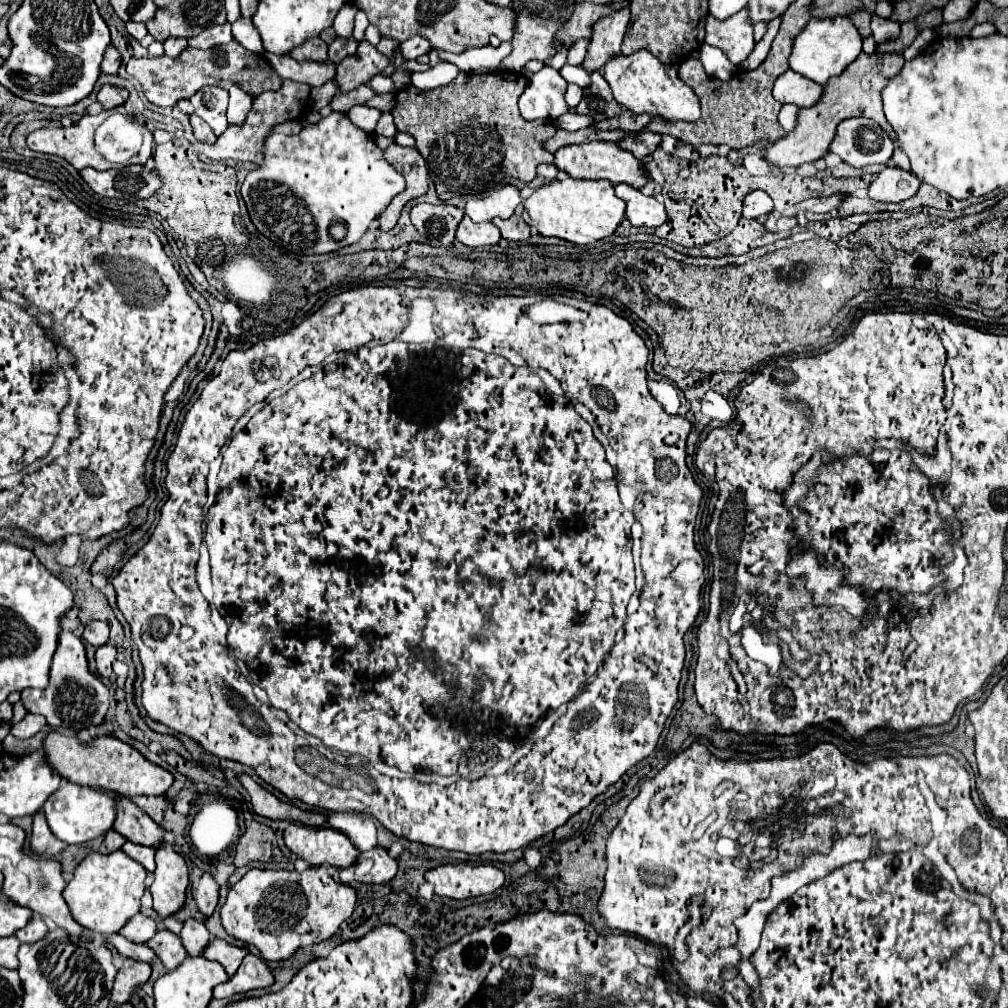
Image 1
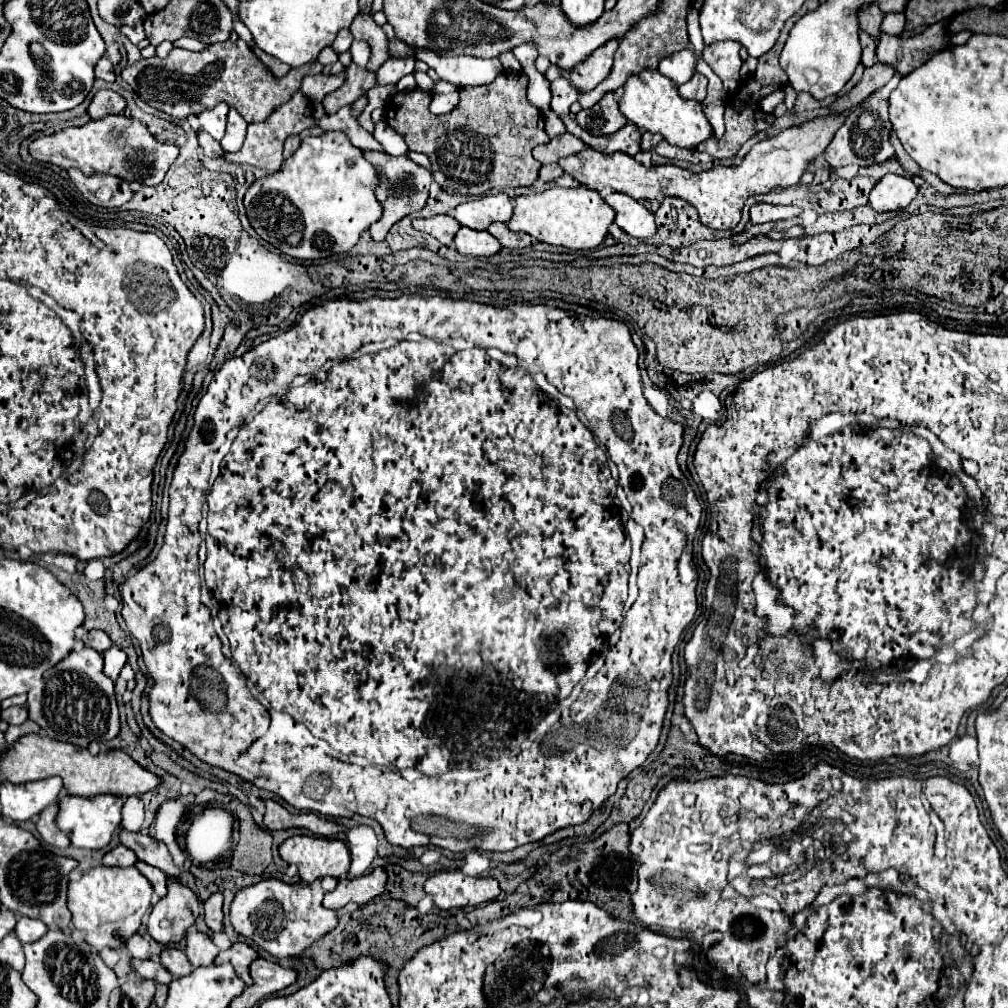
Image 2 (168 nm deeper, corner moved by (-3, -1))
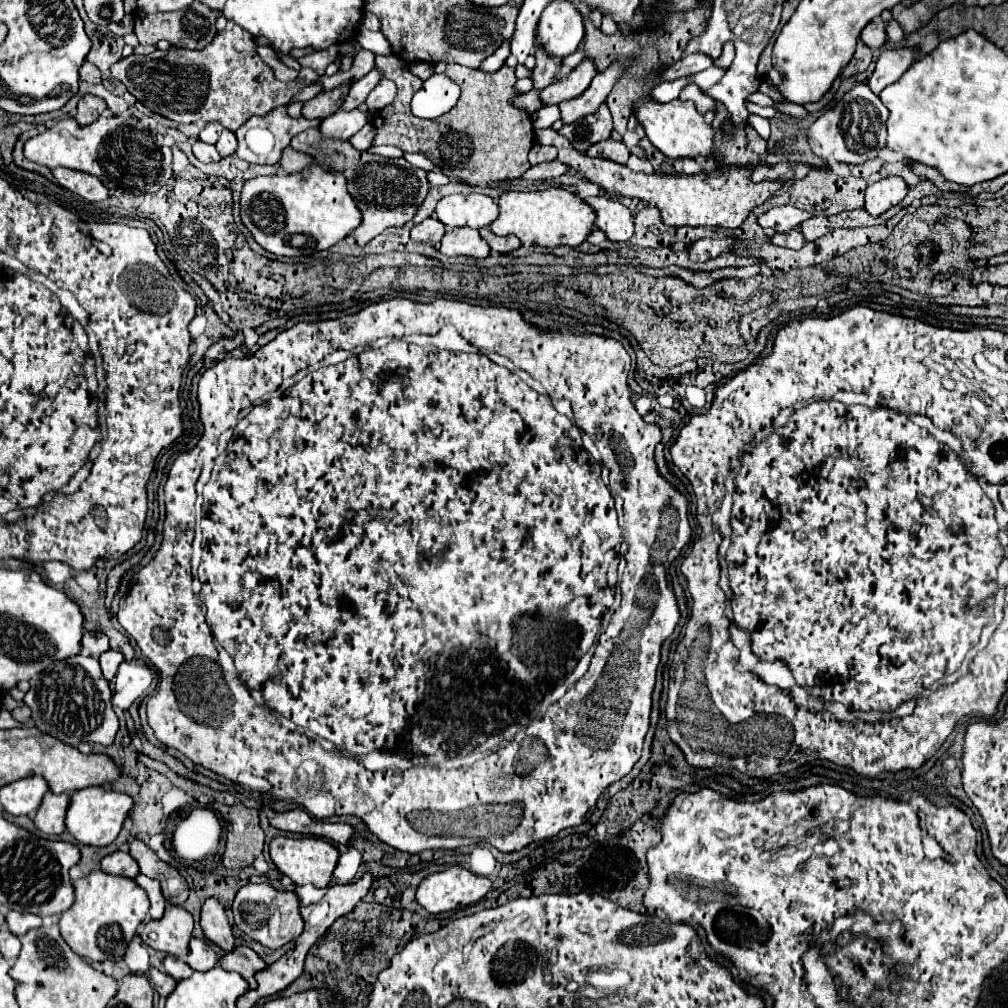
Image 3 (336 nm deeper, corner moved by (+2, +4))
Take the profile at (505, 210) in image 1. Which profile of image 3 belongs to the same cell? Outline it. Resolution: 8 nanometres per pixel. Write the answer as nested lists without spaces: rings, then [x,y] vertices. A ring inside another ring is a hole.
[[[452,194],[438,202],[434,216],[450,228],[484,228],[498,218],[498,204],[486,194]]]

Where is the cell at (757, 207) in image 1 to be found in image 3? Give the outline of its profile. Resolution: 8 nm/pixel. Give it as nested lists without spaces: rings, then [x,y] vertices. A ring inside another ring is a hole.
[[[774,206],[758,216],[758,224],[762,228],[772,228],[774,232],[786,232],[810,216],[812,216],[810,212],[798,210],[794,206]]]

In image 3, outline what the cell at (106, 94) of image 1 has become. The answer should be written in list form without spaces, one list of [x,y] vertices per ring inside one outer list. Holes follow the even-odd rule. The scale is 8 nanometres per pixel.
[[[86,94],[82,96],[82,100],[78,102],[78,114],[76,114],[76,120],[80,126],[86,126],[86,124],[92,124],[96,122],[102,112],[106,110],[106,102],[94,94]]]

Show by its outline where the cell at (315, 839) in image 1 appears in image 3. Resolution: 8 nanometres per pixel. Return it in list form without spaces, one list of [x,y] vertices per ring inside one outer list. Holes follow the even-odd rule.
[[[278,836],[270,842],[270,858],[276,864],[276,868],[292,878],[294,884],[304,886],[304,884],[314,884],[316,888],[328,888],[332,880],[332,872],[338,862],[338,848],[326,840],[320,838],[286,838]]]

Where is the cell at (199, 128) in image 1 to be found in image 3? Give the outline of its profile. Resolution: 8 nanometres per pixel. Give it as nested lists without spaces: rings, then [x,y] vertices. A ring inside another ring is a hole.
[[[196,140],[194,144],[192,144],[192,150],[194,150],[194,156],[200,160],[200,162],[218,162],[220,160],[220,154],[218,154],[218,150],[216,150],[216,146],[214,144],[206,144],[206,142],[202,142],[202,140]]]

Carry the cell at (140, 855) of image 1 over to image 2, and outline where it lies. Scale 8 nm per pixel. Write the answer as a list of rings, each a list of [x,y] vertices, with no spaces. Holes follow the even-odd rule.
[[[137,861],[135,867],[139,869],[139,873],[143,873],[149,879],[149,883],[155,889],[155,901],[159,901],[167,893],[167,877],[163,875],[163,871],[159,871],[157,867],[149,867],[147,863],[141,863],[141,861]]]

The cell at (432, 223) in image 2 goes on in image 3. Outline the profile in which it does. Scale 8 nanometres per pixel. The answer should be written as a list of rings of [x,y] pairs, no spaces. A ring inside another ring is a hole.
[[[426,218],[424,222],[412,226],[412,232],[410,232],[410,236],[414,240],[428,242],[432,246],[436,246],[444,234],[446,234],[446,226],[442,222],[438,222],[438,218]]]

